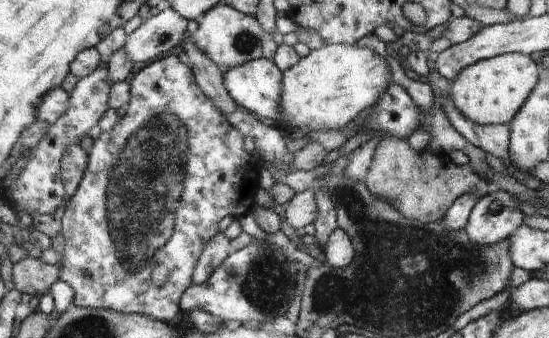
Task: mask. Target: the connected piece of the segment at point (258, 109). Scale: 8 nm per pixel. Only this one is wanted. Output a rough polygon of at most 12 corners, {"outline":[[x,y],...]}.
{"outline":[[257,58],[223,69],[238,107],[287,131],[279,116],[283,71]]}

